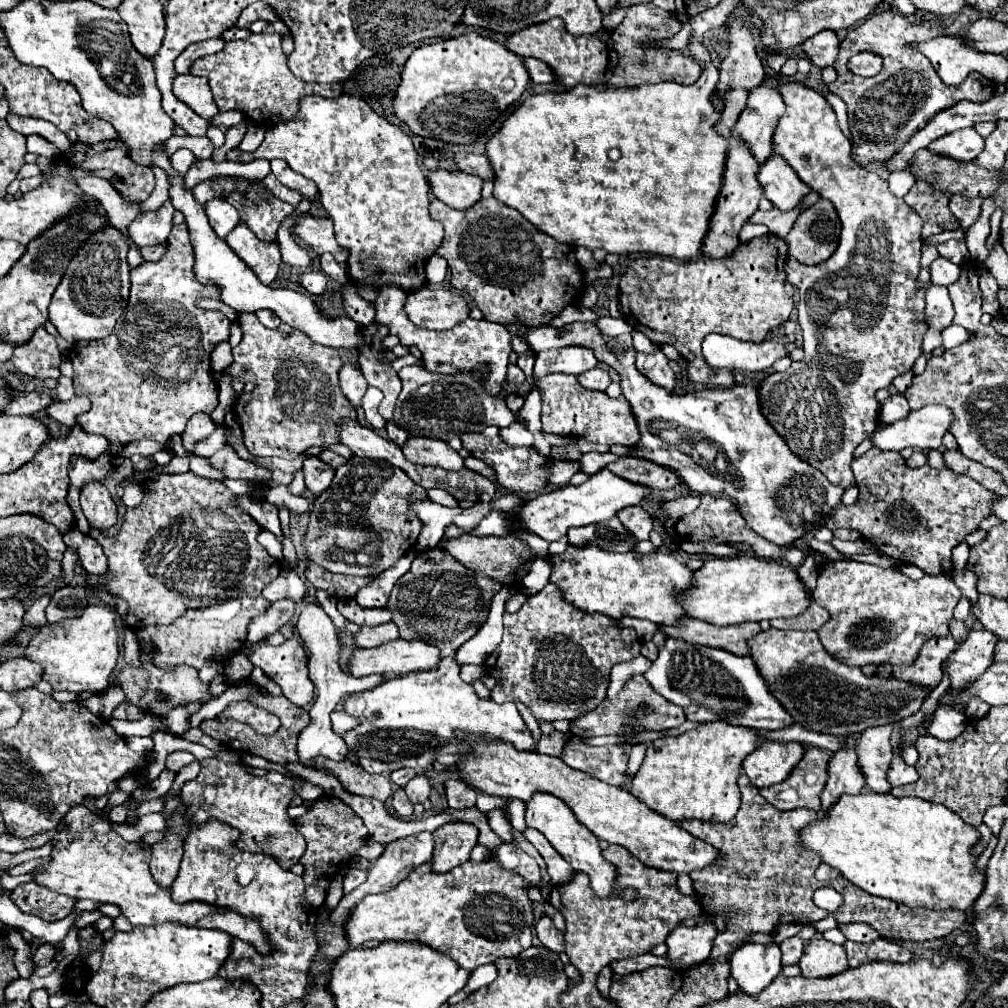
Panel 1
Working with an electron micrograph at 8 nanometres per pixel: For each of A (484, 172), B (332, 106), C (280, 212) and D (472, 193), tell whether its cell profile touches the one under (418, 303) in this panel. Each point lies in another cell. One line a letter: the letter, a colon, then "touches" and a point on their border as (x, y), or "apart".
A: apart
B: touches (416, 289)
C: apart
D: apart

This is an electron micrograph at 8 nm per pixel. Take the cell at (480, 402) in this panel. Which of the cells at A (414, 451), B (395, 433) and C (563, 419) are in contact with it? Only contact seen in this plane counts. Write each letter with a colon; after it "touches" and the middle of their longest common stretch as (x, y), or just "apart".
A: touches (428, 437)
B: touches (400, 427)
C: touches (524, 376)

